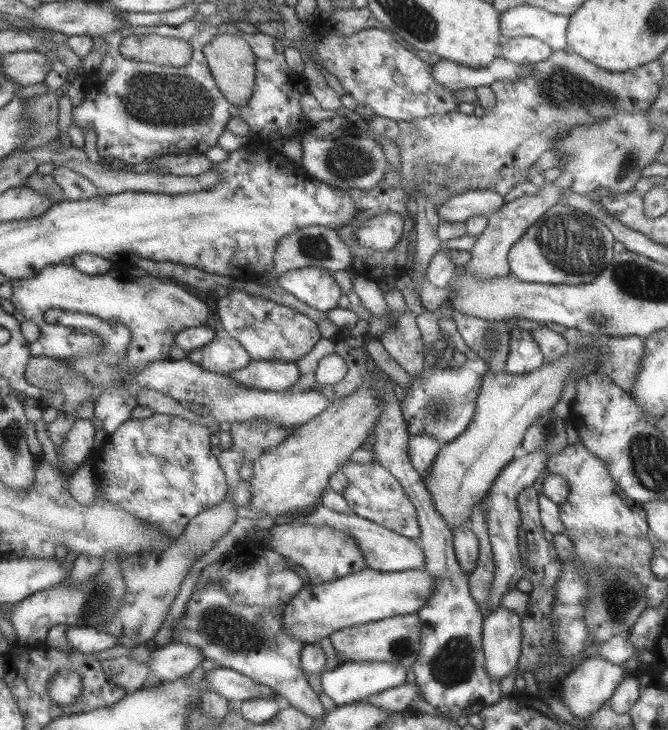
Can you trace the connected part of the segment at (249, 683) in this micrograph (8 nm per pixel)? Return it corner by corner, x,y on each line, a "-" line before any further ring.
224,666
214,668
207,672
212,690
228,697
231,701
252,700
252,698
270,698
278,696
278,691
266,684
260,684
251,676
242,674
234,668
224,668

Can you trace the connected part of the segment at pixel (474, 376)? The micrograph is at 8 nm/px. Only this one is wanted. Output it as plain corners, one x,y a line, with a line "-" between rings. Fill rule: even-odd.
444,317
440,325
444,332
450,334
453,346
457,348
458,352
465,354
467,360
462,365
453,365
446,369
433,365
425,368
421,376
412,378
404,401
404,409
409,421
411,437
422,432
443,444
449,444
452,440
458,439
458,436
461,436
462,432
465,432
466,428
469,428
469,424
473,422
482,382
490,368
488,368
488,361
482,360
460,336
454,319

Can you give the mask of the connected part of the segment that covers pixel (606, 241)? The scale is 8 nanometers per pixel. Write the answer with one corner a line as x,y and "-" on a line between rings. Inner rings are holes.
559,202
534,222
510,250
510,272
524,282
540,284
592,282
615,257
615,242
613,233
601,220

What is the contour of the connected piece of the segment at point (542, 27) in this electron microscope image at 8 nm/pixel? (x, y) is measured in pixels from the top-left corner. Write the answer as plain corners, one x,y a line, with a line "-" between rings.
521,4
500,13
503,39
533,36
549,44
552,50
569,51
567,26
570,16
550,13
529,4

